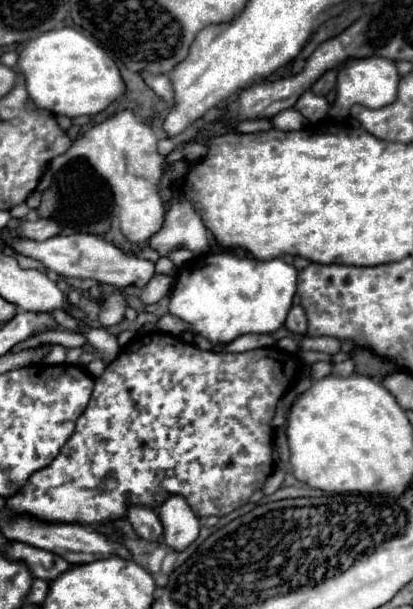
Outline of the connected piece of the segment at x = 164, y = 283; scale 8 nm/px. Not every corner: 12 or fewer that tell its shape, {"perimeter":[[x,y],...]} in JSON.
{"perimeter":[[154,275],[142,291],[142,303],[158,303],[174,279]]}

